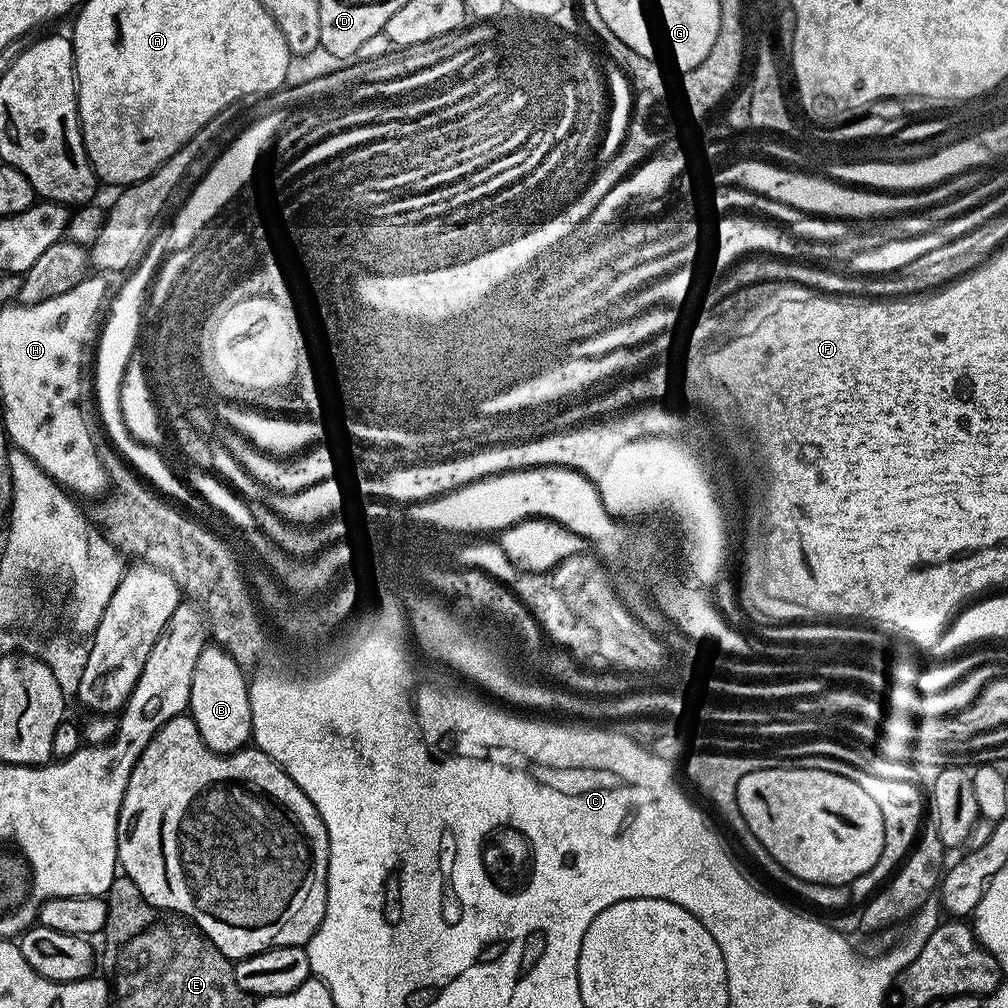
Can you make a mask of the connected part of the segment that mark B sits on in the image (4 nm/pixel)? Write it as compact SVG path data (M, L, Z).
M206 646L198 654L194 678L190 682L188 712L198 726L202 742L212 752L239 752L252 740L252 715L248 686L250 680L226 649Z

